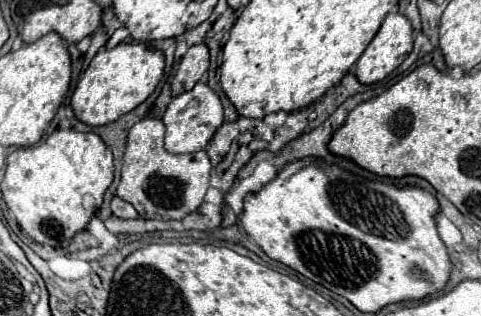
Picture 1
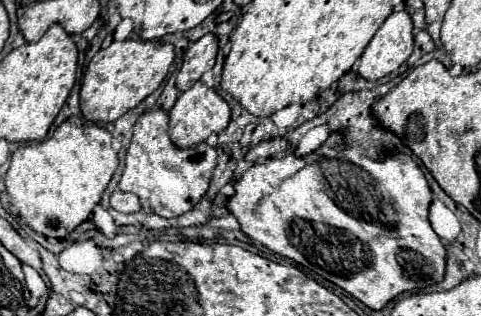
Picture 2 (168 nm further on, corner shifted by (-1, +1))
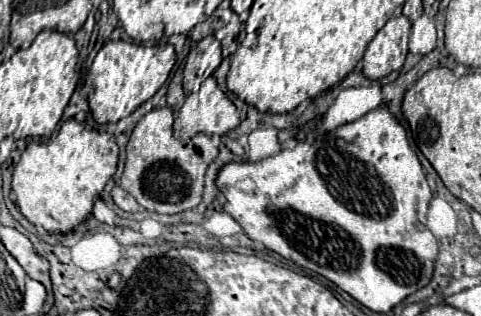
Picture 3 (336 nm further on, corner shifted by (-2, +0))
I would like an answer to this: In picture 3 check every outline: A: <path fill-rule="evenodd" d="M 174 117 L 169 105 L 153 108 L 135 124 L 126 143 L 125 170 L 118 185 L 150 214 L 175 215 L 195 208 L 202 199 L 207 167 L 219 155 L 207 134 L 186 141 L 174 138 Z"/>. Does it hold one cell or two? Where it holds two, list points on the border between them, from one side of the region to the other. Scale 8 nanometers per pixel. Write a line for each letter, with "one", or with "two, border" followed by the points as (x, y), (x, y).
A: one

